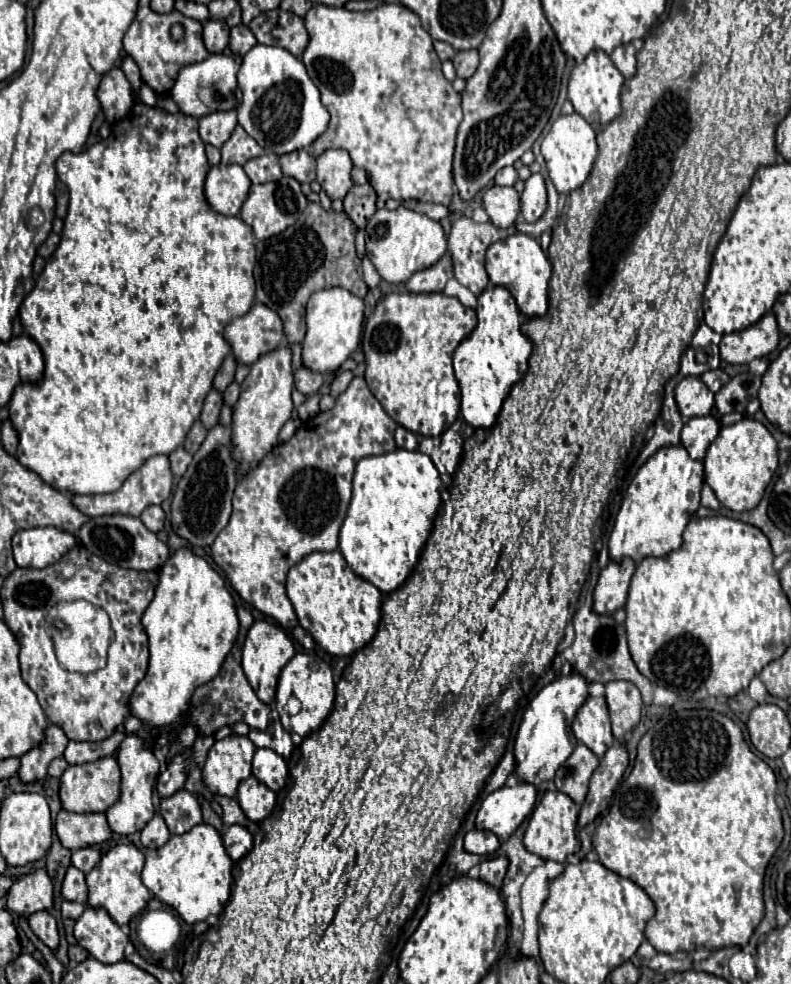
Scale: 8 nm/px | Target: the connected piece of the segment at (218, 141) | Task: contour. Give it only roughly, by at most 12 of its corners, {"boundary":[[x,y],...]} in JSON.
{"boundary":[[235,110],[199,120],[205,144],[221,148],[237,126]]}

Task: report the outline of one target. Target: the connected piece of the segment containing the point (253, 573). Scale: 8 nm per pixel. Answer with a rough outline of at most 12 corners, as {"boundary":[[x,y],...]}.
{"boundary":[[353,378],[237,484],[211,556],[299,624],[289,568],[337,550],[355,464],[397,424]]}

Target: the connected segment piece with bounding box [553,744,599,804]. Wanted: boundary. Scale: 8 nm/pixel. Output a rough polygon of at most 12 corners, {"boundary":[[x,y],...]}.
{"boundary":[[583,744],[559,766],[553,782],[583,804],[599,758]]}

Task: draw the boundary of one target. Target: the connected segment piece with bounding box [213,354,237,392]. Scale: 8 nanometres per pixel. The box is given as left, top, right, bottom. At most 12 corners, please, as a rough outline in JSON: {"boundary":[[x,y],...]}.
{"boundary":[[233,354],[223,360],[213,388],[223,392],[235,380],[237,360]]}

